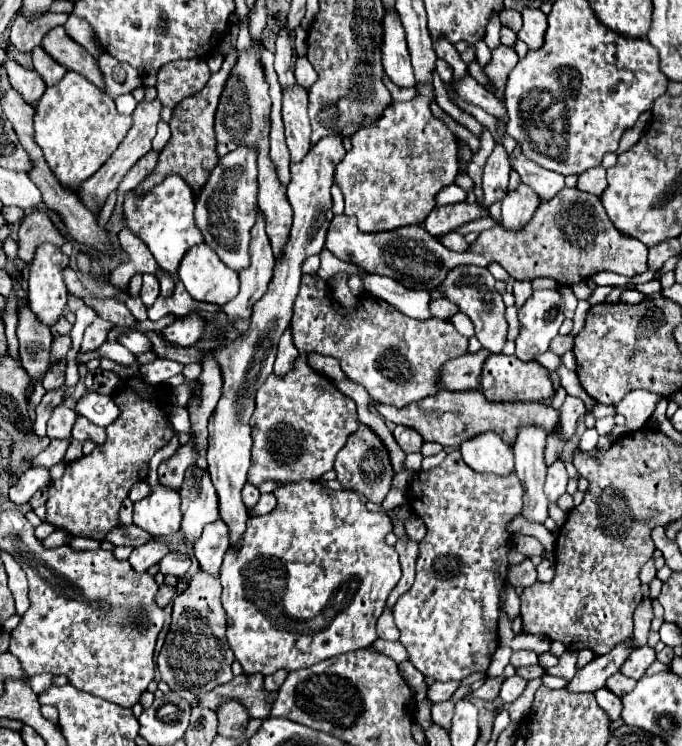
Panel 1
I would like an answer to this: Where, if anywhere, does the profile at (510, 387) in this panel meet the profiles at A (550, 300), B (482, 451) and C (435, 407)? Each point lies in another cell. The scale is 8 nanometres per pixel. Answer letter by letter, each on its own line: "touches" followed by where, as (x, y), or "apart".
A: touches (523, 359)
B: apart
C: touches (507, 401)

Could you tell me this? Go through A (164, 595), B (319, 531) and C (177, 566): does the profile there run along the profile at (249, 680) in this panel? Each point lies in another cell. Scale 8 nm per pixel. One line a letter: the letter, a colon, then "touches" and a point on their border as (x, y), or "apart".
A: apart
B: touches (255, 673)
C: apart

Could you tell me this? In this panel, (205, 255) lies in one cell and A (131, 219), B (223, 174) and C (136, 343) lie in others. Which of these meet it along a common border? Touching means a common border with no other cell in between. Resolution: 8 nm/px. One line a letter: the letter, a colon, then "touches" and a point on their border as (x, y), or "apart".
A: touches (185, 253)
B: touches (220, 257)
C: apart

